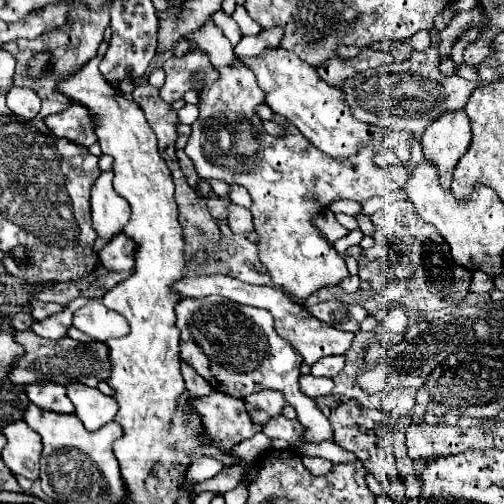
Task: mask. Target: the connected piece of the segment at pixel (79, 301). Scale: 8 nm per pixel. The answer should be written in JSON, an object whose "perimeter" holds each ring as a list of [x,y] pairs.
{"perimeter":[[[84,296],[71,301],[67,308],[63,312],[57,312],[57,314],[51,314],[47,316],[45,320],[39,320],[39,322],[33,322],[31,330],[35,330],[39,336],[45,336],[45,338],[61,338],[61,336],[67,336],[67,328],[71,326],[71,318],[73,318],[73,312],[83,307],[90,299]]]}

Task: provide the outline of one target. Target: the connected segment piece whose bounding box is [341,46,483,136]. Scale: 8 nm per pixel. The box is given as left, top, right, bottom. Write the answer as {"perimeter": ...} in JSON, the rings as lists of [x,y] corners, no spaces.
{"perimeter":[[[429,46],[423,52],[413,52],[405,62],[393,62],[379,70],[369,70],[351,76],[345,86],[345,100],[353,110],[353,116],[362,122],[391,130],[407,130],[417,136],[441,114],[453,112],[467,104],[473,88],[483,82],[469,82],[461,76],[443,76],[435,64],[435,50]]]}

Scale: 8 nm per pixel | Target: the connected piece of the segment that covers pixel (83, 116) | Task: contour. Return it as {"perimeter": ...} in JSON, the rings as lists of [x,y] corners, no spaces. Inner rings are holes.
{"perimeter":[[[71,104],[67,110],[47,116],[45,124],[59,138],[67,138],[79,146],[93,146],[97,142],[95,136],[95,120],[91,120],[91,112],[83,108],[83,104]]]}

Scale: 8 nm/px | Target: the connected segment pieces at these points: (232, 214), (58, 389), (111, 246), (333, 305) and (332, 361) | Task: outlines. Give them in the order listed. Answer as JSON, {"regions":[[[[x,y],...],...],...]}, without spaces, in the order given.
{"regions":[[[[231,204],[229,206],[229,228],[233,230],[233,234],[247,234],[253,232],[253,222],[251,222],[251,212]]],[[[51,382],[31,384],[25,386],[25,392],[29,400],[43,410],[59,414],[75,414],[75,406],[71,404],[71,400],[67,400],[67,388],[63,388],[61,384],[51,384]]],[[[117,234],[105,248],[99,252],[99,264],[113,272],[127,272],[133,268],[133,240],[127,242],[125,234]]],[[[329,300],[329,302],[321,302],[313,308],[309,308],[309,312],[337,328],[337,330],[345,330],[345,332],[359,332],[361,330],[361,322],[367,318],[367,310],[363,306],[357,306],[357,304],[343,304],[339,300]]],[[[325,356],[323,360],[317,360],[311,366],[311,374],[335,378],[343,370],[343,366],[345,366],[345,356]]]]}

